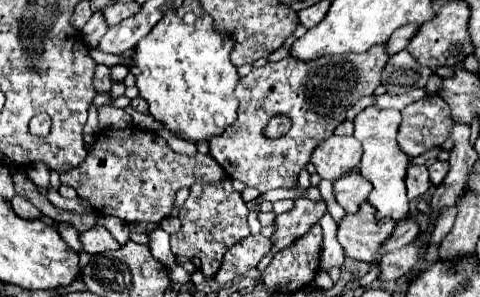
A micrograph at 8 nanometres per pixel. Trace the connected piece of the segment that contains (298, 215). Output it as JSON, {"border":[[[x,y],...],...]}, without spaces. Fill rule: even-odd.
{"border":[[[307,198],[295,200],[295,208],[291,212],[279,214],[275,220],[277,232],[271,236],[271,240],[273,240],[271,250],[275,250],[275,254],[277,254],[283,248],[291,246],[299,236],[303,236],[307,232],[307,228],[317,224],[323,214],[327,214],[327,204],[323,200],[319,200],[317,204]]]}

